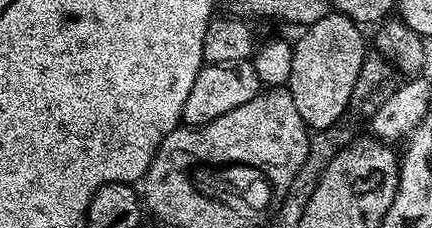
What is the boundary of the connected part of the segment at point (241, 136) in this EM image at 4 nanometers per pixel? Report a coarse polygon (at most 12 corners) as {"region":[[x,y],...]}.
{"region":[[267,86],[202,126],[180,126],[147,170],[183,154],[257,162],[282,200],[312,133],[290,87]]}

